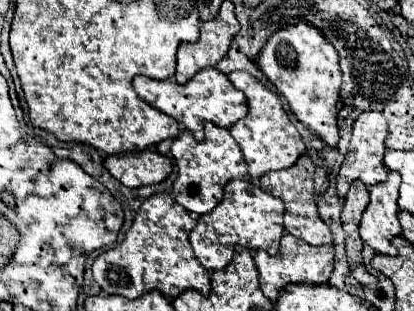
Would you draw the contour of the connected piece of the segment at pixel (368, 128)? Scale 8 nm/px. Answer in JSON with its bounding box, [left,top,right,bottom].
[337,111,387,201]

